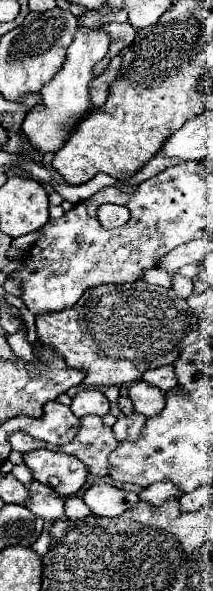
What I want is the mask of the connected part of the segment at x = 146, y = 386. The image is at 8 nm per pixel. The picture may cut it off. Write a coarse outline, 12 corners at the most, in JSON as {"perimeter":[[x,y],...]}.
{"perimeter":[[145,380],[129,386],[133,408],[147,418],[165,406],[165,392]]}

